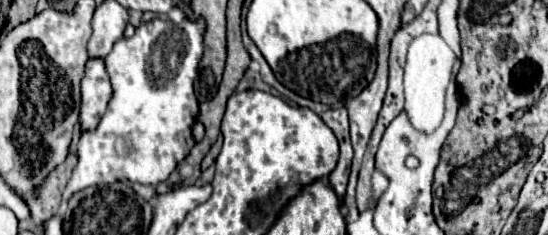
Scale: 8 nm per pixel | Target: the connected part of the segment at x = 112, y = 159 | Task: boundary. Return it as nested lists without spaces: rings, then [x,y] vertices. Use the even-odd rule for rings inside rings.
[[[154,18],[136,28],[132,38],[122,38],[114,44],[112,52],[106,56],[106,69],[114,88],[112,100],[108,104],[100,124],[94,130],[86,130],[78,142],[78,164],[72,172],[72,178],[64,190],[64,202],[68,202],[76,192],[96,186],[110,184],[118,180],[130,180],[140,184],[156,186],[164,182],[176,166],[188,156],[194,146],[192,124],[199,114],[199,102],[194,92],[194,78],[198,70],[198,60],[202,56],[202,32],[204,22],[188,22],[174,26],[170,20]]]

